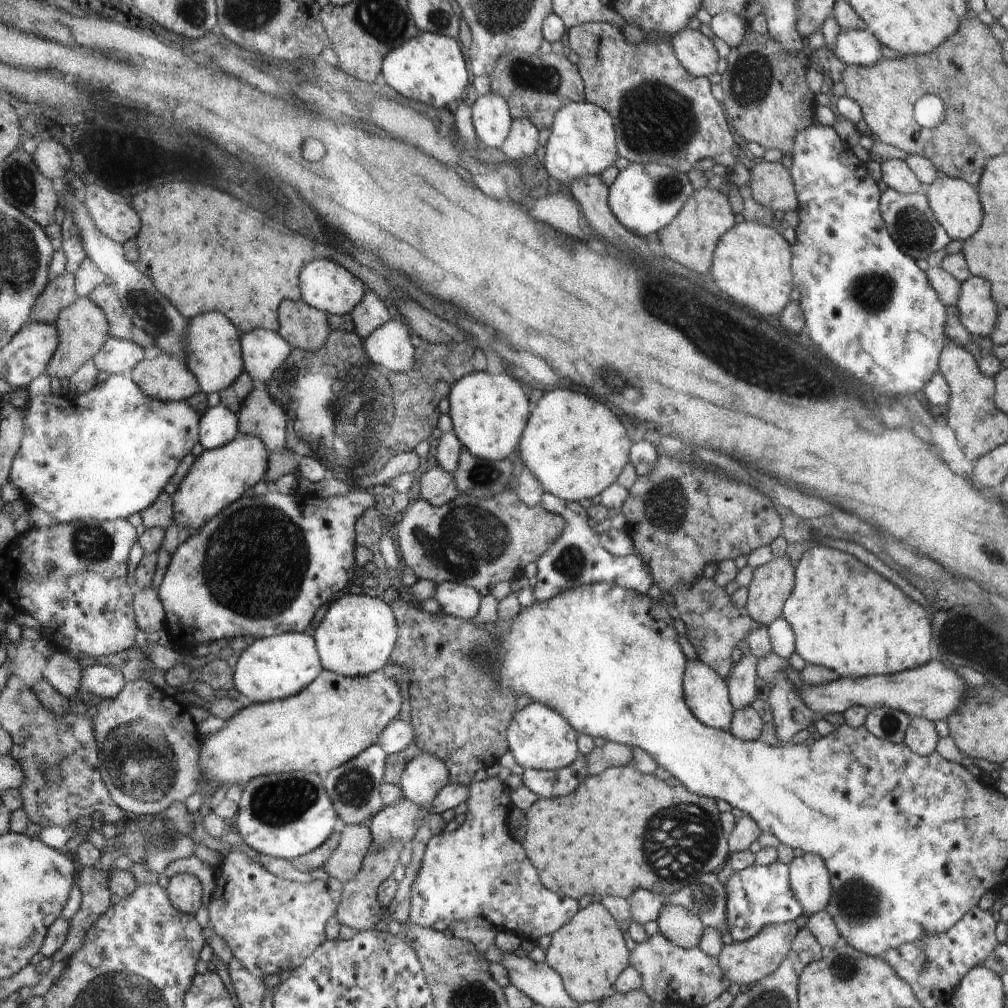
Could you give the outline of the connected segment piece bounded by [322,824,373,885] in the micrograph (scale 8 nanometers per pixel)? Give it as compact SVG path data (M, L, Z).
M344 825L338 850L332 853L326 864L322 864L322 868L330 877L346 885L362 870L364 857L372 843L371 829L367 825Z

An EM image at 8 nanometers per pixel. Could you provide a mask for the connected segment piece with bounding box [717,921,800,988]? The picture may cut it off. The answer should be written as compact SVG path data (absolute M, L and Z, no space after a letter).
M794 921L790 924L768 925L751 939L742 942L734 941L732 944L724 945L717 956L718 966L730 982L746 988L752 982L757 983L778 970L780 964L787 959L788 952L791 951L792 940L796 938L798 932L800 932L800 928L796 926Z

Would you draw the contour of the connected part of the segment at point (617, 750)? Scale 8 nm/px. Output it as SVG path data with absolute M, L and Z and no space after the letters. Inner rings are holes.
M606 741L604 746L594 747L586 756L590 774L600 774L606 766L626 766L632 756L632 747L618 742Z

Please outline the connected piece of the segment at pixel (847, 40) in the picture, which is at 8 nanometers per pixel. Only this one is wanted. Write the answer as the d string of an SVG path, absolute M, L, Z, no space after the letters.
M841 30L832 52L845 65L870 67L882 59L880 42L869 30Z

